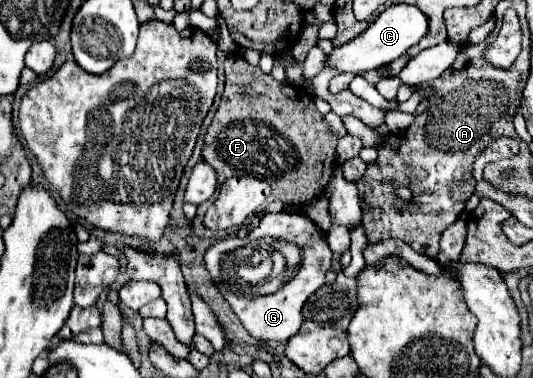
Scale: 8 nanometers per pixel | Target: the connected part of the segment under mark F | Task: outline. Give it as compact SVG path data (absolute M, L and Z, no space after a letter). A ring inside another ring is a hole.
M228 54L228 58L224 60L224 74L226 74L226 92L224 92L224 96L222 96L222 100L220 100L220 106L218 106L214 118L212 118L212 124L208 126L208 132L206 132L206 136L204 136L204 146L202 146L202 158L204 158L204 162L208 162L208 164L216 170L216 174L218 174L218 186L220 186L224 180L232 178L232 176L250 176L250 178L260 178L260 180L264 180L264 182L268 182L268 184L272 186L270 200L280 200L280 202L290 204L290 206L302 206L302 204L308 204L310 200L322 196L322 194L324 194L324 188L328 186L328 178L332 178L332 166L336 164L336 154L334 154L334 152L336 152L336 146L338 146L338 140L340 140L338 134L330 130L330 126L326 124L326 120L312 108L312 104L310 104L310 106L296 104L296 102L298 102L296 98L290 98L290 96L286 96L286 94L282 92L284 86L268 86L268 74L264 74L264 72L260 70L260 66L250 66L250 64L248 64L246 60L242 60L240 56ZM242 86L248 88L246 94L242 94Z

